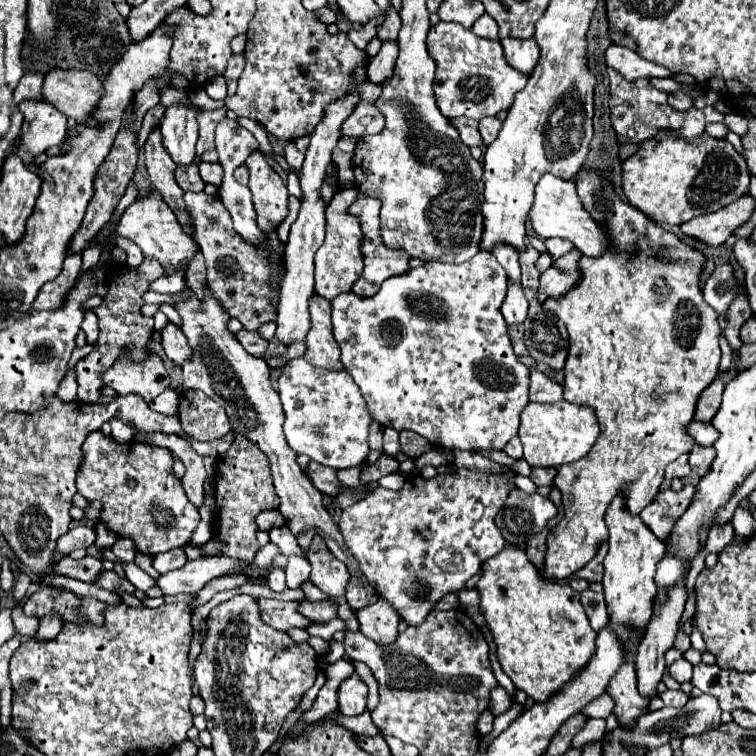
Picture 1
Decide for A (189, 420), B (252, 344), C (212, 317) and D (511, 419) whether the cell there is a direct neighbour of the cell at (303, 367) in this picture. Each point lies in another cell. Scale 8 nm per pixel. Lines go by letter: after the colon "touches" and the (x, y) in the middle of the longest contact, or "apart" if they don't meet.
A: apart
B: apart
C: touches (283, 424)
D: touches (360, 392)

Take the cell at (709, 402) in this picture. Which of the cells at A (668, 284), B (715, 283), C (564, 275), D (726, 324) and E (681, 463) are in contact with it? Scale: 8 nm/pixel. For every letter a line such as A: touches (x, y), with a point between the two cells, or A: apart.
A: touches (699, 396)
B: apart
C: apart
D: apart
E: apart

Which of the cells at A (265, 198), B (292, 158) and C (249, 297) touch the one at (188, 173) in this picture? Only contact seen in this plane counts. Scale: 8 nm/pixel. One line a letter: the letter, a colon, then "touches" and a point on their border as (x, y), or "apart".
A: apart
B: apart
C: touches (194, 192)

